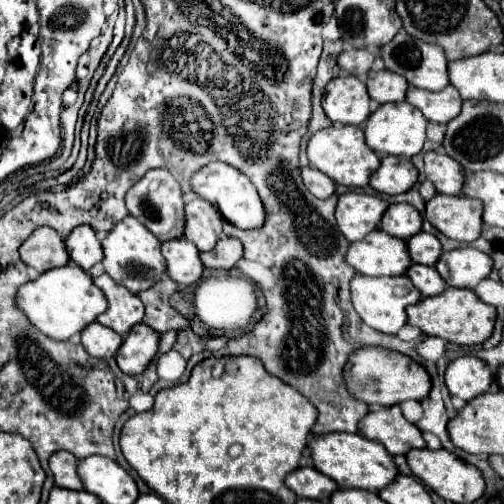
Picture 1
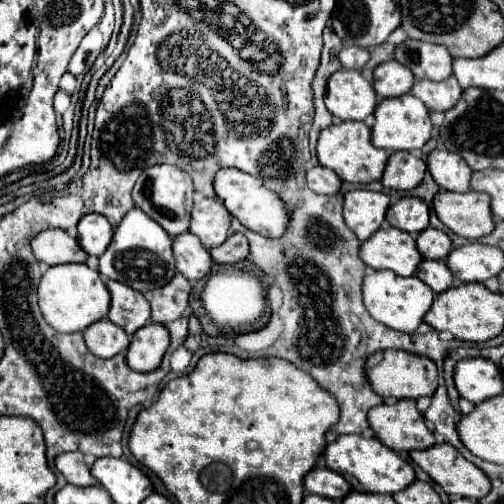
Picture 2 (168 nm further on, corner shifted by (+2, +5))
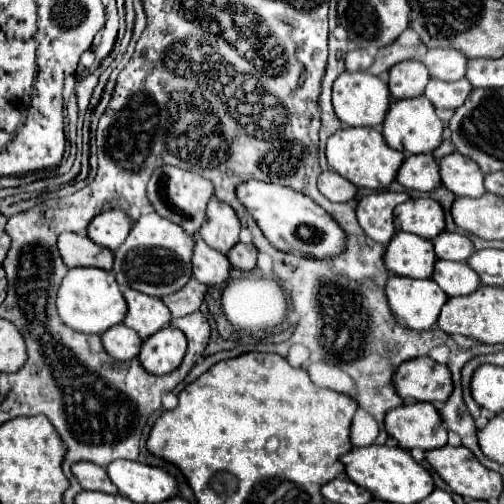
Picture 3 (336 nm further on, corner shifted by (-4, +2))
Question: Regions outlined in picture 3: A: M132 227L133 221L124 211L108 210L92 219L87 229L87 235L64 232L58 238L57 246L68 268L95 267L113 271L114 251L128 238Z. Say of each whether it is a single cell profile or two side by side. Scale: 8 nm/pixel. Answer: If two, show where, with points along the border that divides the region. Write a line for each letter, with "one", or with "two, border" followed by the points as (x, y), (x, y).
A: two, border (86, 237), (90, 237), (97, 244), (113, 251)

